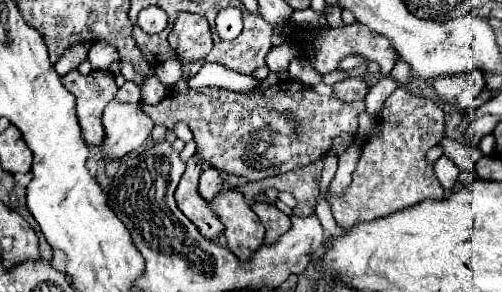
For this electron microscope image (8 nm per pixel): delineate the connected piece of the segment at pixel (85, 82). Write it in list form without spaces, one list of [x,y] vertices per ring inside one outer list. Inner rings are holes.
[[[70,71],[62,77],[62,83],[76,97],[76,113],[84,141],[100,145],[104,139],[100,117],[118,89],[114,83],[114,75],[110,71],[92,71],[88,75]]]

